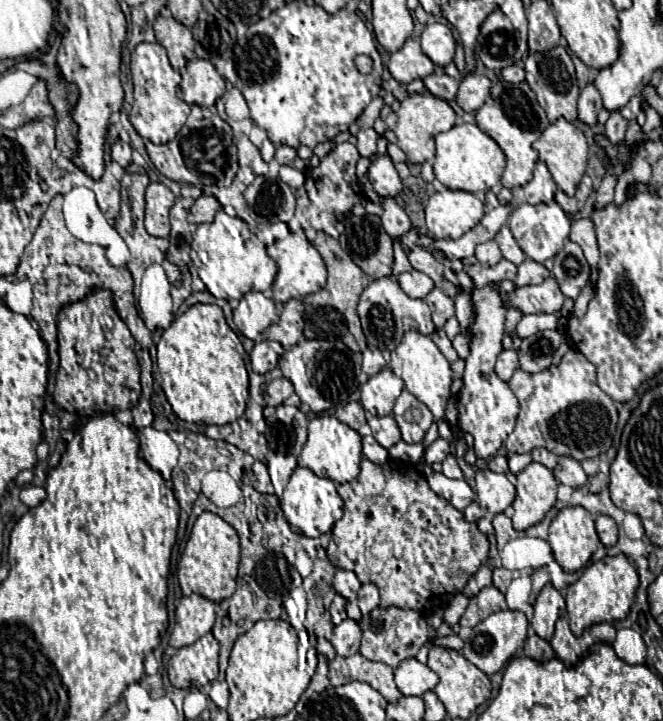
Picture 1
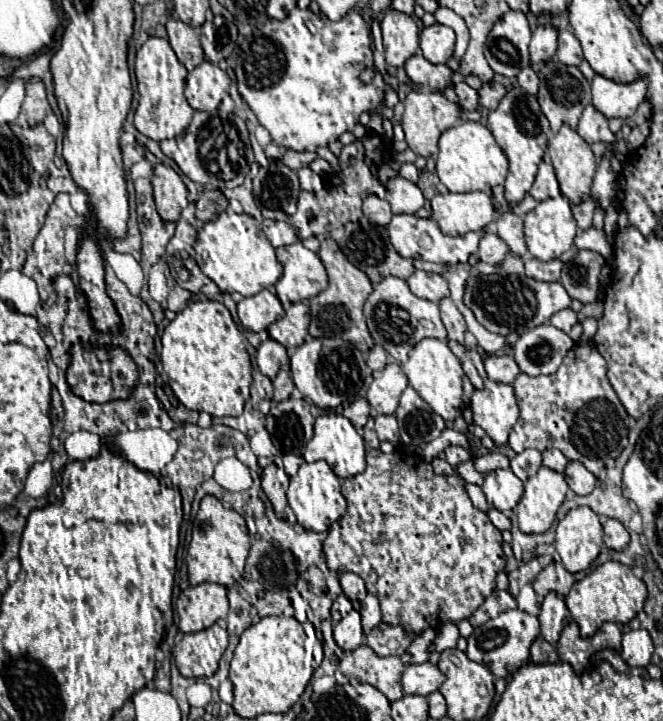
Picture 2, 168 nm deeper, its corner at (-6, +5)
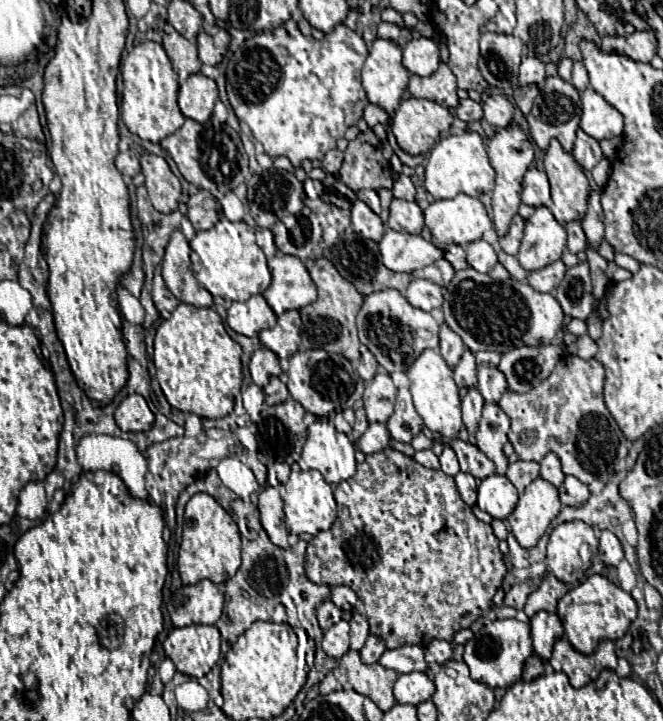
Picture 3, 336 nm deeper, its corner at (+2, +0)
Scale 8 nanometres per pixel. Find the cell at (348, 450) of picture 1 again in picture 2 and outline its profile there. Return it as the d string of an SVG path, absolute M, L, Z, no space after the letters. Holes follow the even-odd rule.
M324 412L322 416L316 418L316 422L314 422L314 438L308 442L302 456L304 456L306 462L324 460L324 462L328 462L328 466L334 470L334 474L338 478L350 478L350 476L360 474L366 468L364 454L366 454L364 438L356 432L352 422L348 418L344 418L342 414L338 414L338 412Z

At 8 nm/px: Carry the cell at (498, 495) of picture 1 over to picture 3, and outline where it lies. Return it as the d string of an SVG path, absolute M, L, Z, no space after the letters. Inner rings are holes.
M490 475L478 485L478 507L494 519L506 519L518 503L516 487L504 475Z

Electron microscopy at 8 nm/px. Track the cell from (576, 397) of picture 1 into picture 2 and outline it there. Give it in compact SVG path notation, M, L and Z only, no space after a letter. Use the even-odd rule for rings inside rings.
M574 344L574 348L566 354L556 374L550 376L518 374L512 388L520 406L520 418L510 432L508 446L517 454L524 452L526 448L536 448L540 452L544 448L558 448L568 460L578 460L592 474L598 474L612 448L628 446L628 428L632 424L632 418L626 414L626 408L618 400L614 388L606 378L606 360L592 344Z

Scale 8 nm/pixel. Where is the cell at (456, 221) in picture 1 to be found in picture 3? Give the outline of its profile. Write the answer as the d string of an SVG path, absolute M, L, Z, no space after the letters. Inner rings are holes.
M470 195L434 201L424 211L424 217L434 241L444 245L466 245L482 239L484 231L492 229L486 207Z

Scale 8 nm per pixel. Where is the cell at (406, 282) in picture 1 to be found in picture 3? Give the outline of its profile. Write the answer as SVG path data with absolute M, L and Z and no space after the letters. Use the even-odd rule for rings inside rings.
M412 279L410 287L406 291L406 299L410 305L422 309L422 311L432 311L442 307L442 291L436 283L426 281L426 279Z

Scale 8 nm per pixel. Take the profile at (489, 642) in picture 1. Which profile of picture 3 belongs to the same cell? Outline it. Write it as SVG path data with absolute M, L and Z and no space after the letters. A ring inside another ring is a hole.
M498 619L490 625L484 625L474 639L466 643L464 661L470 667L472 679L488 685L488 687L508 687L516 683L522 675L524 661L532 655L532 639L530 625L518 619Z

